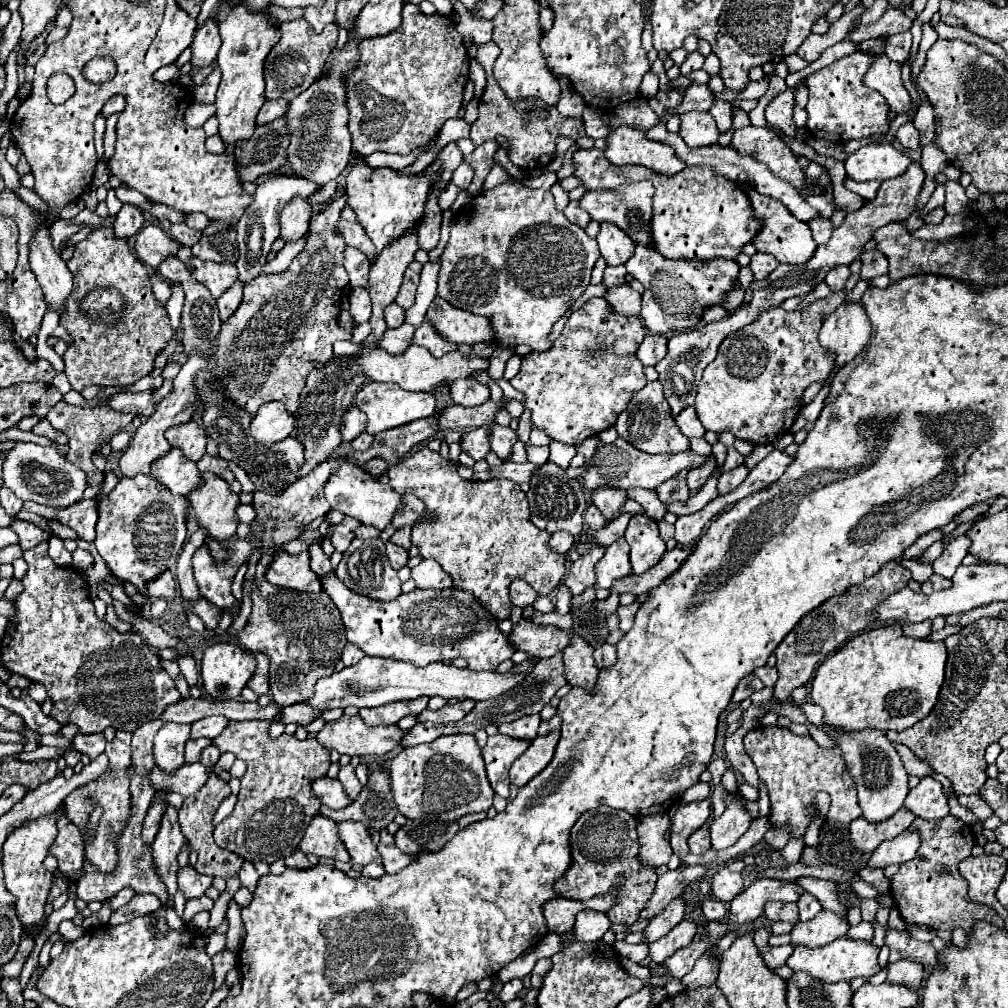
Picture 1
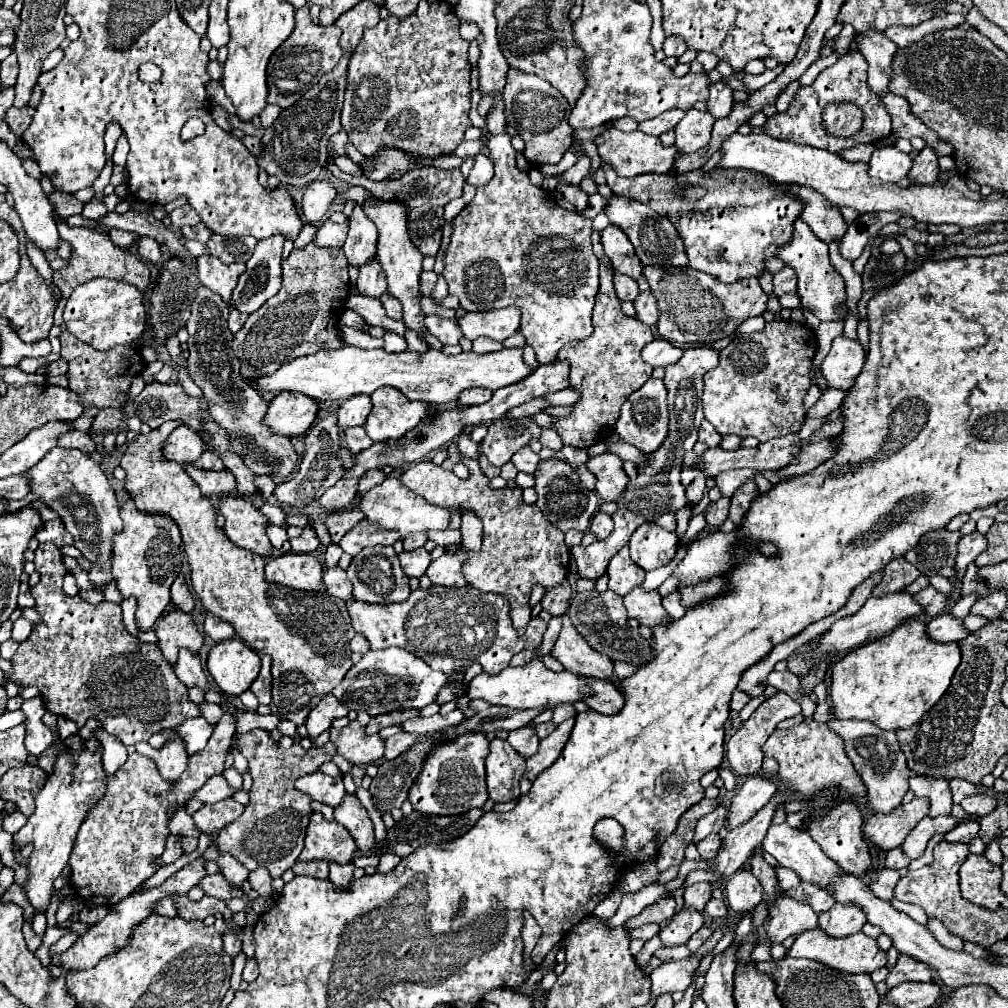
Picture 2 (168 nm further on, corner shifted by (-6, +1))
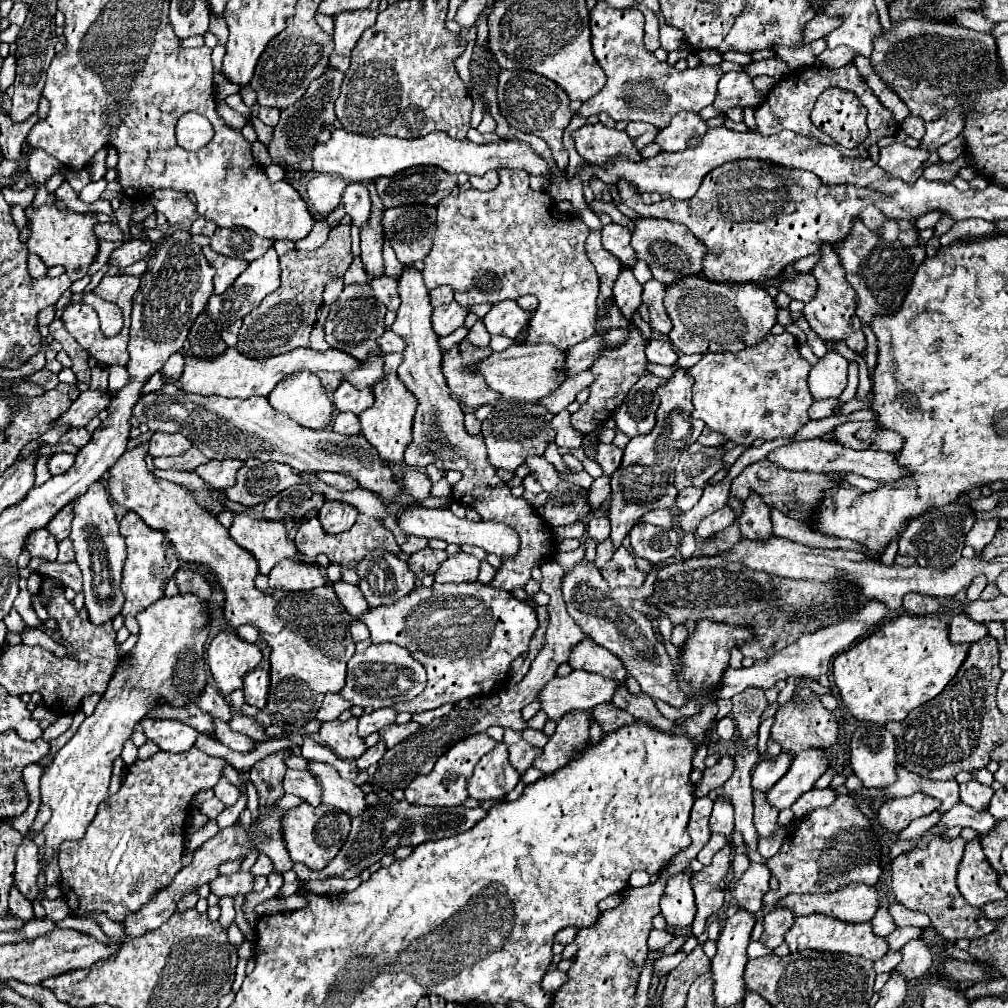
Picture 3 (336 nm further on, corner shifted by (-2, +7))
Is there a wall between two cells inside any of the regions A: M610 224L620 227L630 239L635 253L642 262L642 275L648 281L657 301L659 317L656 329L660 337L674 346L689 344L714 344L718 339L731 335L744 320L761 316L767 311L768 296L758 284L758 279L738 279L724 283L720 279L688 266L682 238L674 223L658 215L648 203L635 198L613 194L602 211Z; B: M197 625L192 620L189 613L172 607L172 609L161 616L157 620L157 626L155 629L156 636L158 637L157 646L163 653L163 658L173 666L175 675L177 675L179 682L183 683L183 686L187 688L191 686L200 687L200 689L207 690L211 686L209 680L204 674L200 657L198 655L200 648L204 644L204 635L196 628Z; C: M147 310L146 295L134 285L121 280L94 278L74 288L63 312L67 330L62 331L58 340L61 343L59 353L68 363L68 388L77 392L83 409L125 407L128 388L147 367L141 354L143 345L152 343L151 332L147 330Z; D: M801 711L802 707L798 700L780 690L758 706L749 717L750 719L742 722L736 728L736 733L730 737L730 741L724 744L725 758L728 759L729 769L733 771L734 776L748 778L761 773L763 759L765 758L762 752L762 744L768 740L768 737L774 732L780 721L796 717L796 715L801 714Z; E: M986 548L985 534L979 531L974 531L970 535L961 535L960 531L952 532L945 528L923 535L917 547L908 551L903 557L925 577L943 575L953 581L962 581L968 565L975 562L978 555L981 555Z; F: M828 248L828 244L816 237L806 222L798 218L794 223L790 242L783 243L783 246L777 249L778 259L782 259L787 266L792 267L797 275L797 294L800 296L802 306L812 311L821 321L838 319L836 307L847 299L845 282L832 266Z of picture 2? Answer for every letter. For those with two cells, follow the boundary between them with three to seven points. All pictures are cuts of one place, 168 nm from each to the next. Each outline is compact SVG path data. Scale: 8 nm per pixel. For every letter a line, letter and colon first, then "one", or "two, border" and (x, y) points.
A: two, border (643, 266), (646, 264), (668, 267), (687, 266)
B: two, border (197, 654), (183, 647), (177, 653), (176, 660), (172, 665)
C: two, border (67, 330), (99, 350), (133, 341), (146, 330)
D: one
E: two, border (963, 535), (956, 543), (953, 565), (955, 579)
F: one

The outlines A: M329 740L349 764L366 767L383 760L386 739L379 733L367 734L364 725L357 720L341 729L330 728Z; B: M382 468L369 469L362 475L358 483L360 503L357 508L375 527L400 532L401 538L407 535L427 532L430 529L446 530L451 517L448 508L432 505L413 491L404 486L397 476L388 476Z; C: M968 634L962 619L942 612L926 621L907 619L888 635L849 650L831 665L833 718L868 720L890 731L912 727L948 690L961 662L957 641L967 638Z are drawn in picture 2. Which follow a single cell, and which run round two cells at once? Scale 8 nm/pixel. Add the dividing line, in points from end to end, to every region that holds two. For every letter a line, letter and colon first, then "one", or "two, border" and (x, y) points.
A: one
B: two, border (386, 476), (381, 482), (359, 494)
C: two, border (925, 621), (924, 631), (929, 638), (938, 642), (956, 642)

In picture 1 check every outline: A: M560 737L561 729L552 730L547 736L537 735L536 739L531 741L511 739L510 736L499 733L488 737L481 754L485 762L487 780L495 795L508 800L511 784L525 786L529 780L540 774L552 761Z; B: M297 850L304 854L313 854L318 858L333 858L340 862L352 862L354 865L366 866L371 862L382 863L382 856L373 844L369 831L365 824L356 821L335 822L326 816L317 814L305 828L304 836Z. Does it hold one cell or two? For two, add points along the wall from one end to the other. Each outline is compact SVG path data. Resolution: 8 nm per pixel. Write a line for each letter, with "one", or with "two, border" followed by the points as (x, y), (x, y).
A: two, border (531, 741), (509, 767), (508, 778), (511, 783)
B: two, border (337, 823), (337, 833), (345, 845), (351, 861)

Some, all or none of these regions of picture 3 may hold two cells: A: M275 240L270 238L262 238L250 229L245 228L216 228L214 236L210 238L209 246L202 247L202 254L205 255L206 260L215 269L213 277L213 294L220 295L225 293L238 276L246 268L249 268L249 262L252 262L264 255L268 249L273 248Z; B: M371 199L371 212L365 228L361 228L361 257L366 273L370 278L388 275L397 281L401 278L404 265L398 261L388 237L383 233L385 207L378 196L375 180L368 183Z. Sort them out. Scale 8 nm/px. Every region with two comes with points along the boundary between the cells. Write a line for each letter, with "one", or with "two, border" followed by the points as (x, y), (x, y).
A: two, border (208, 246), (215, 252), (226, 256), (243, 258), (248, 262)
B: two, border (383, 233), (381, 236), (383, 238), (381, 254), (383, 272), (385, 274)

